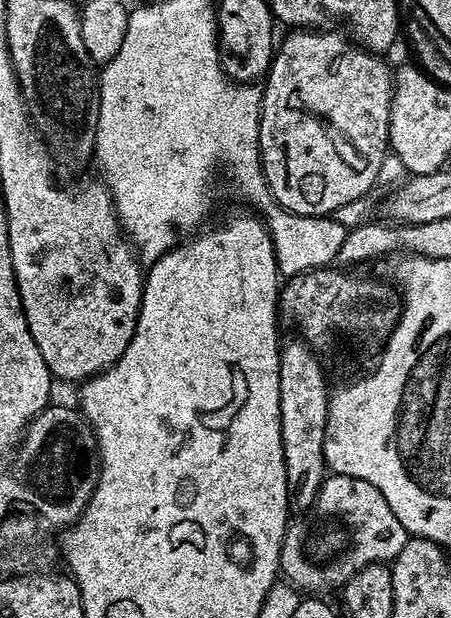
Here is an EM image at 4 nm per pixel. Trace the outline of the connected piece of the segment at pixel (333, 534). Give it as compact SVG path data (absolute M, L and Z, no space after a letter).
M335 474L325 475L316 503L289 523L280 548L279 575L301 594L328 594L348 583L358 570L395 560L410 539L394 518L390 502L370 482Z

